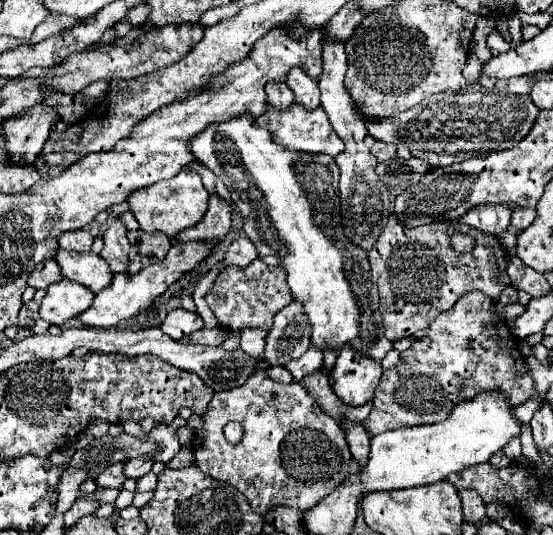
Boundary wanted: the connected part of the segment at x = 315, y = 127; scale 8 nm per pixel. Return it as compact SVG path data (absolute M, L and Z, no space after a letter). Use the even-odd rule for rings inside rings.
M294 104L286 112L278 112L272 106L268 106L268 110L256 118L256 126L264 126L264 128L272 130L272 138L276 140L276 144L282 144L282 146L290 146L290 148L306 150L306 152L324 152L328 156L338 156L340 152L344 152L344 142L332 130L328 116L322 108L310 112L310 110L304 110L302 106Z

